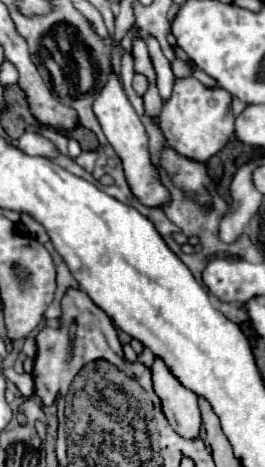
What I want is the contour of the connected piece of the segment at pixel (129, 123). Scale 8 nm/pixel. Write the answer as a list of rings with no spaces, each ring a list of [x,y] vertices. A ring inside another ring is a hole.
[[[115,71],[109,73],[109,79],[107,79],[107,85],[101,89],[101,93],[95,97],[93,101],[93,113],[109,141],[109,145],[115,149],[115,153],[121,157],[123,161],[123,169],[125,169],[125,175],[127,175],[127,181],[129,181],[129,187],[133,191],[133,195],[143,203],[143,205],[149,205],[149,207],[155,207],[155,205],[163,205],[165,201],[169,201],[169,193],[167,189],[159,183],[157,179],[157,171],[155,167],[151,165],[149,161],[149,151],[147,151],[147,133],[137,117],[137,113],[133,111],[123,87],[121,87],[121,81],[117,77]]]

